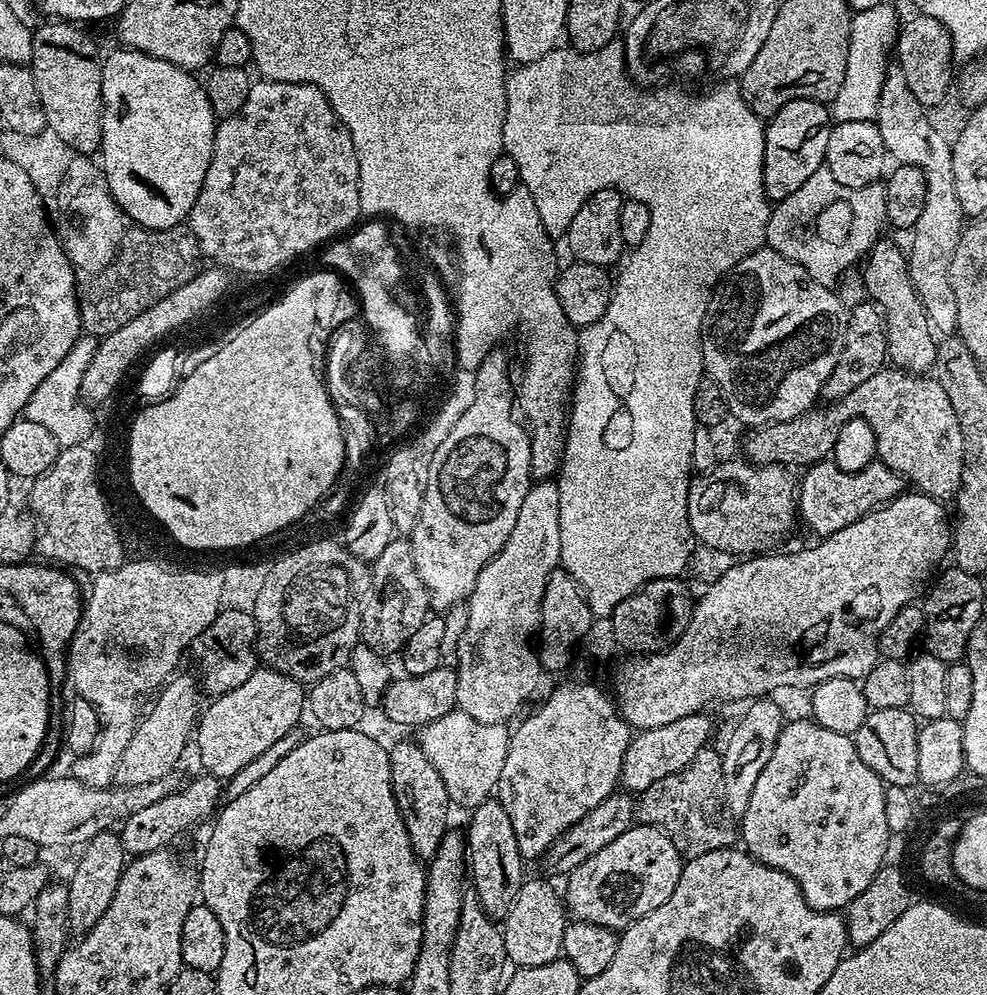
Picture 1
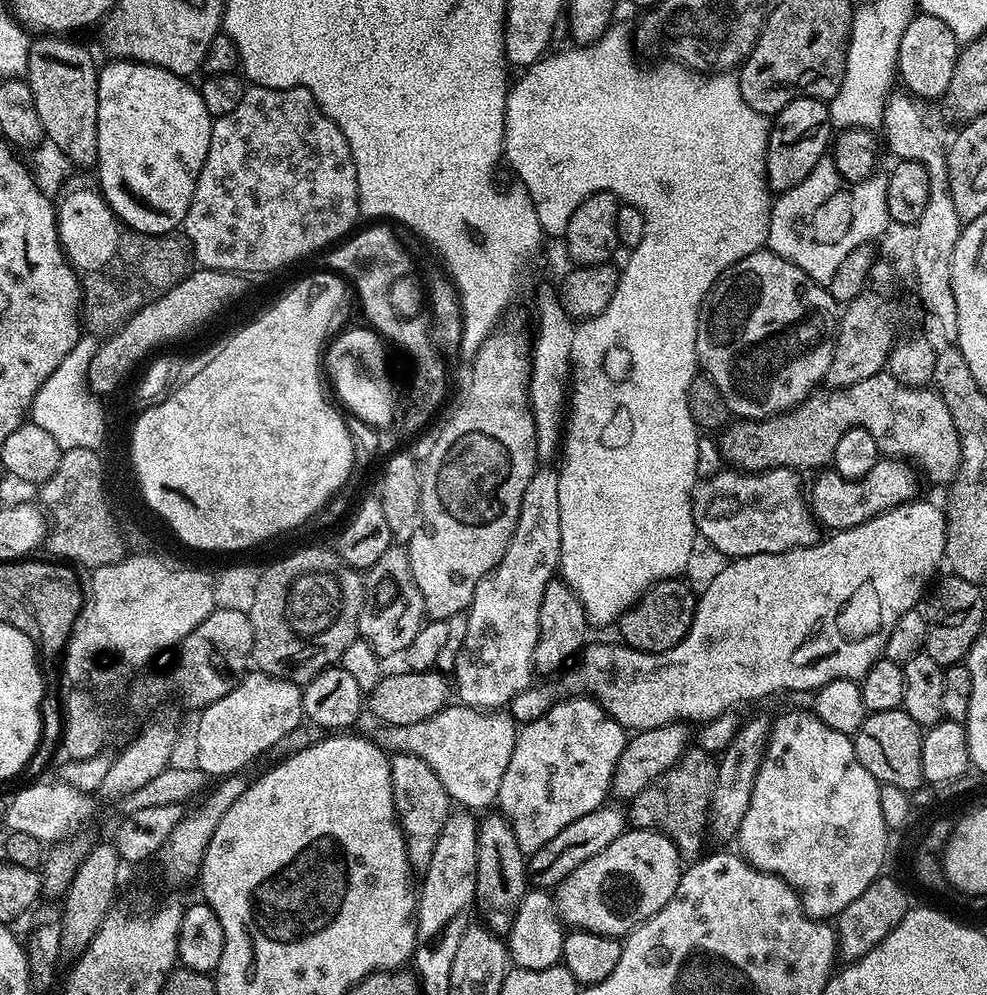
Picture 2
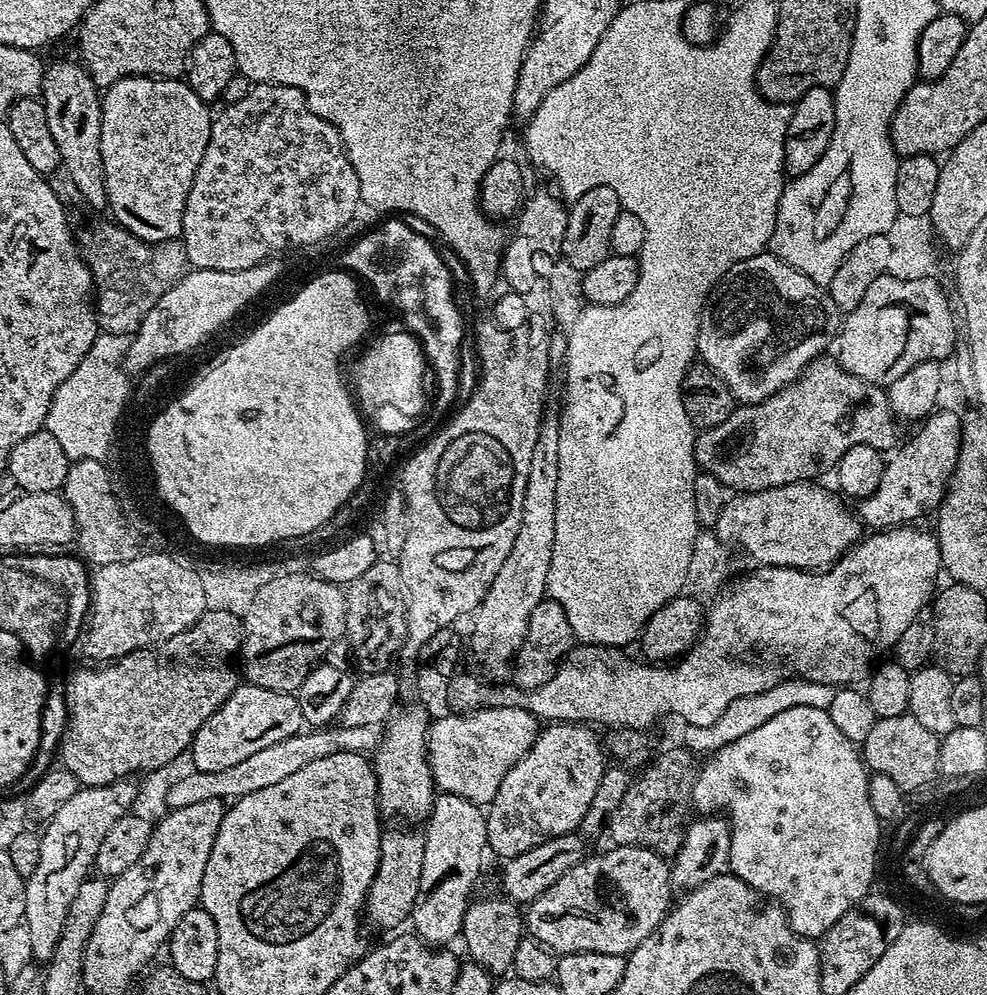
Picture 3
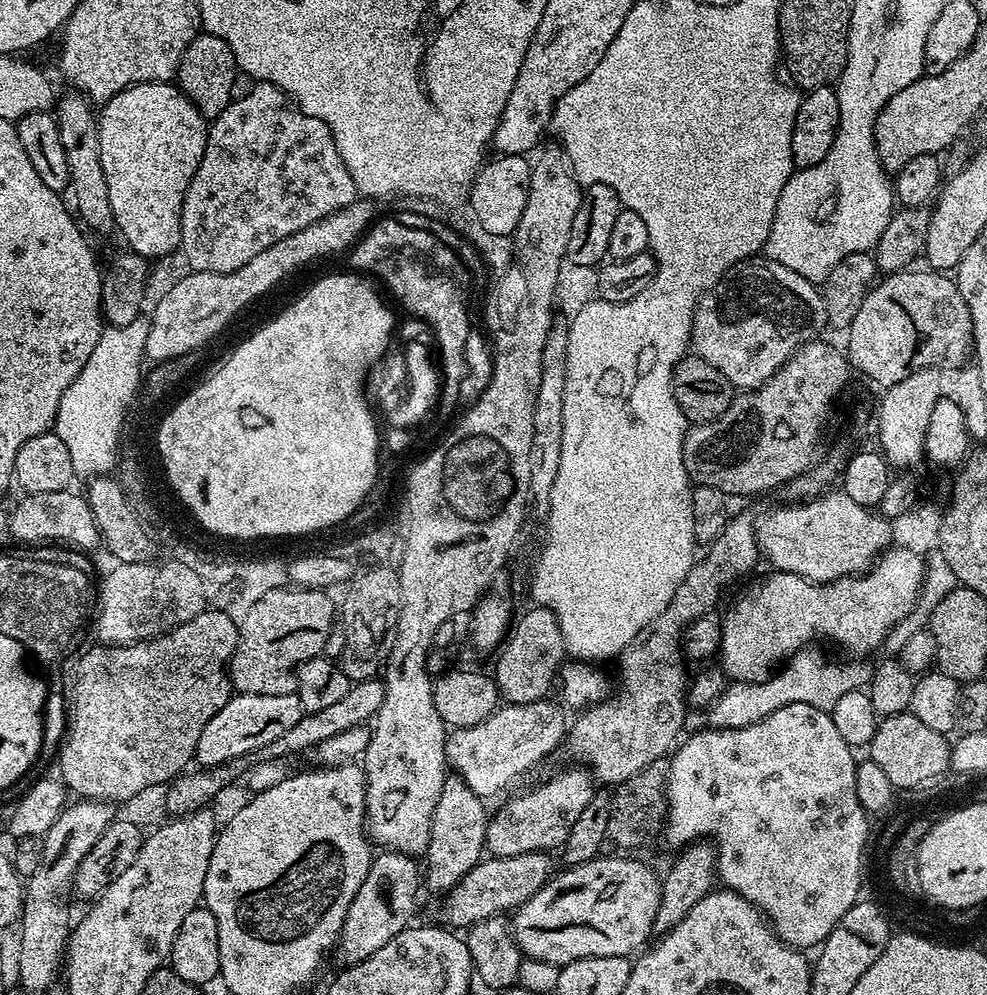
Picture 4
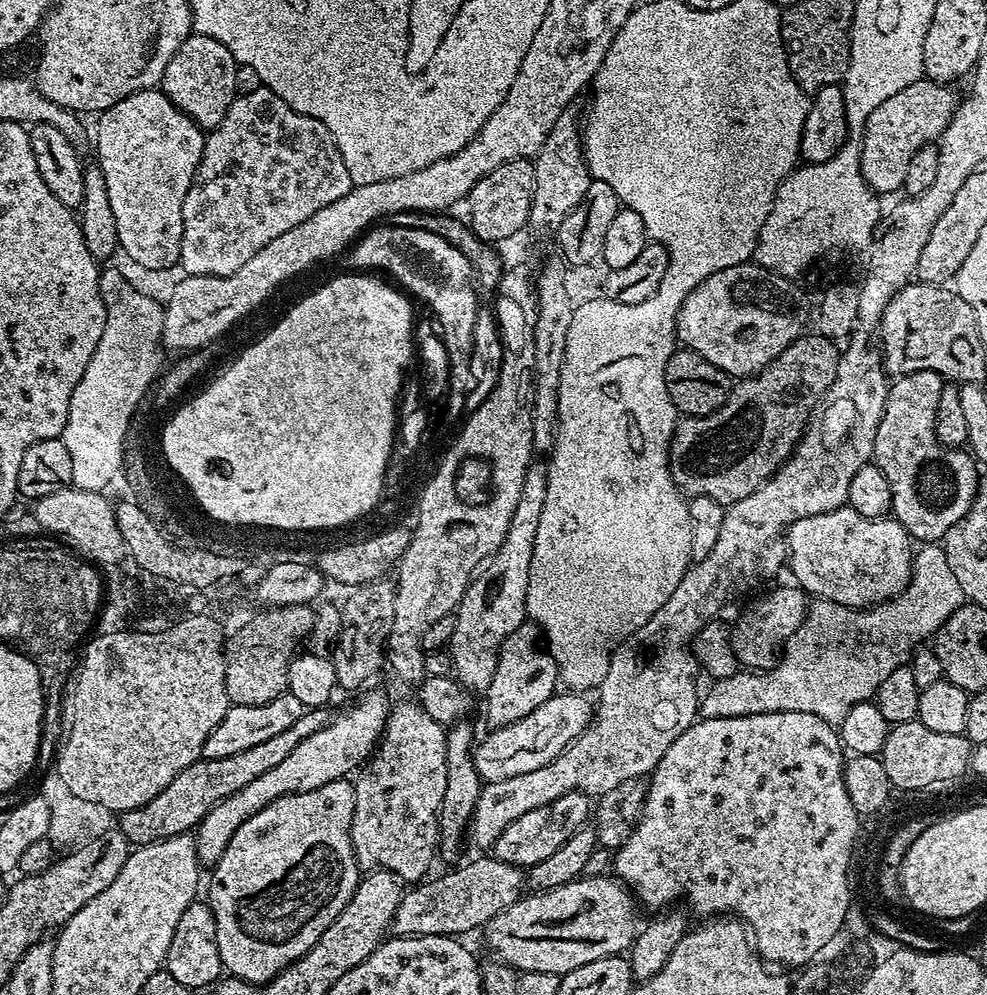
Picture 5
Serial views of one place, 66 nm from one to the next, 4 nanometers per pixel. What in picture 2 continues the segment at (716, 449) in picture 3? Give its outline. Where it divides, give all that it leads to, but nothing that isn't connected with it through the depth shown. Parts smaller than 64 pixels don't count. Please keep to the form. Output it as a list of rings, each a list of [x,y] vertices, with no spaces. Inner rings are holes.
[[[891,371],[879,372],[865,380],[858,380],[844,387],[828,386],[825,392],[813,391],[795,407],[779,414],[765,417],[764,420],[737,419],[729,423],[719,433],[720,452],[724,455],[725,465],[744,474],[769,472],[772,468],[791,468],[805,474],[811,468],[824,470],[832,463],[834,446],[842,442],[842,434],[852,428],[861,428],[876,440],[881,453],[888,458],[913,458],[920,456],[921,462],[930,468],[929,476],[938,483],[947,485],[956,475],[960,465],[960,431],[954,426],[950,410],[944,404],[944,397],[935,391],[908,389],[897,383]]]

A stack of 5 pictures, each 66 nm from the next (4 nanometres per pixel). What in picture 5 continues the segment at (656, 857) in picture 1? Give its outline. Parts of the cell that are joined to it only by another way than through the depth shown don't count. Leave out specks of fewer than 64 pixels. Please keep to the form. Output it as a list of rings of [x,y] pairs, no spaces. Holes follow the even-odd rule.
[[[581,875],[553,888],[521,895],[520,899],[514,902],[514,906],[502,910],[502,914],[490,921],[482,932],[488,939],[489,946],[496,951],[493,953],[519,973],[541,972],[559,977],[565,976],[570,970],[578,970],[578,966],[586,966],[586,962],[598,962],[598,958],[627,953],[638,935],[638,901],[632,889],[615,875],[588,875]]]

